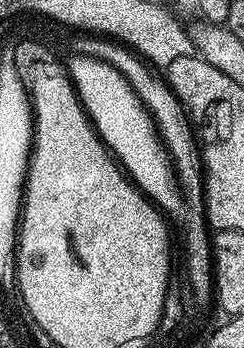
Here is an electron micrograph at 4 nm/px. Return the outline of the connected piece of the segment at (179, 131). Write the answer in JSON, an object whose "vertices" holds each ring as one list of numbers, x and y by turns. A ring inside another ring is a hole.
{"vertices":[[101,35,75,36,69,41,70,52,75,56,91,56,108,66,112,66,132,86,132,90,142,100,142,105,150,111,154,127,166,145,166,153,174,165,174,175,178,178,178,188,182,191,182,200,188,206,188,215,194,224,198,224,198,232,208,224,207,220,198,220,198,212,204,208,204,169,202,166,202,149,199,145,193,124,186,114,186,108,180,98,170,89,170,85,149,63,135,54,130,48,123,46]]}

